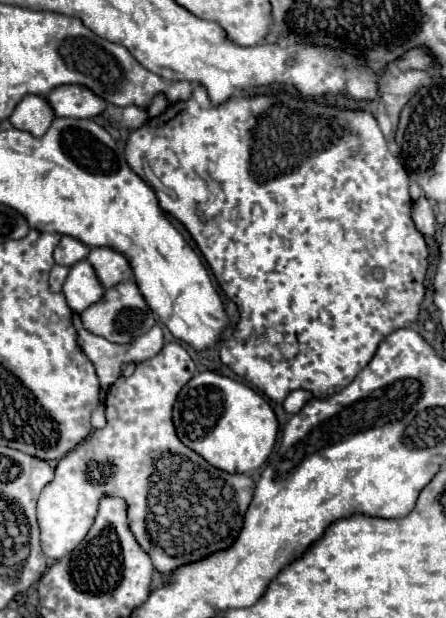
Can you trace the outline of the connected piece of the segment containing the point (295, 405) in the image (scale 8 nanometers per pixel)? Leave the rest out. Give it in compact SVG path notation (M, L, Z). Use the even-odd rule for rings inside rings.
M294 390L288 394L288 398L282 402L284 410L288 414L298 414L302 410L302 406L312 398L312 392L306 392L306 390Z

